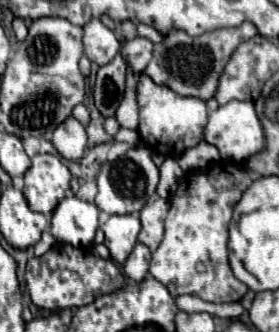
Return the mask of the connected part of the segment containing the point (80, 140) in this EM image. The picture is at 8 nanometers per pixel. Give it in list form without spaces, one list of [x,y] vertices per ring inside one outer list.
[[[70,116],[64,124],[60,124],[60,128],[56,128],[52,144],[66,160],[78,160],[86,152],[86,130],[76,118]]]

